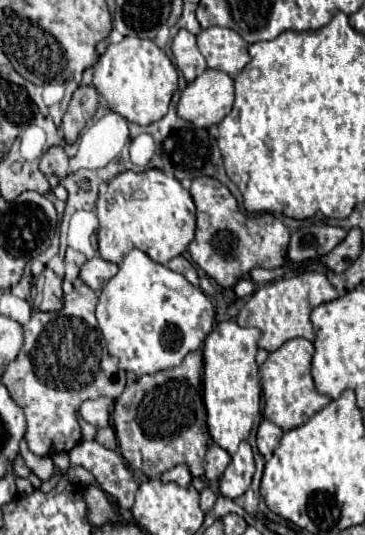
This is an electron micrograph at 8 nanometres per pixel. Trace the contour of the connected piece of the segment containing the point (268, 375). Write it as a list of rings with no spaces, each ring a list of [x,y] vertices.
[[[290,339],[280,349],[272,351],[266,363],[258,371],[264,395],[264,417],[274,425],[278,425],[282,431],[300,427],[314,413],[318,413],[322,407],[330,403],[330,399],[326,395],[320,395],[314,387],[310,375],[312,355],[314,355],[314,345],[308,339]]]

